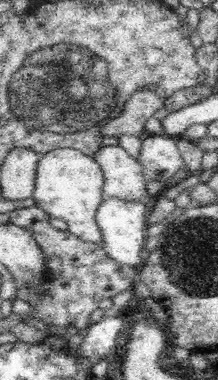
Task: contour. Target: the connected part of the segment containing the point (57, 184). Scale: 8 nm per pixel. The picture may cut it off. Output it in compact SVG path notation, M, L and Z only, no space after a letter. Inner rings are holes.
M58 148L41 155L35 175L35 190L32 198L35 206L51 218L60 218L68 224L67 230L76 238L102 245L96 212L103 198L104 176L94 157L76 149Z

